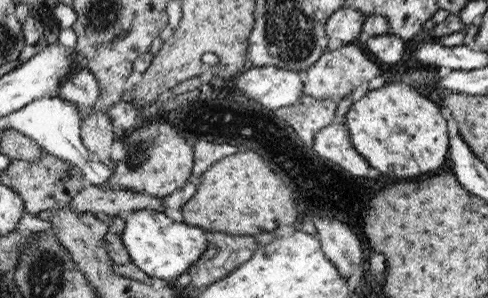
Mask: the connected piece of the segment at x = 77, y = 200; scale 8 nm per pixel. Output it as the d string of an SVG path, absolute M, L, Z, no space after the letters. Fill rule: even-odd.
M91 184L84 185L67 205L74 212L105 212L111 216L117 215L121 210L164 209L164 202L158 196L132 190L104 190Z

